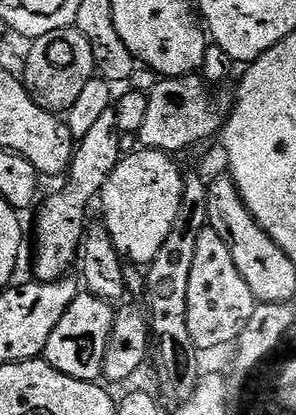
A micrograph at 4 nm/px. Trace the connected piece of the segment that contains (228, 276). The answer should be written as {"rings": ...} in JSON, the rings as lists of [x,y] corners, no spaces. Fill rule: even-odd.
{"rings":[[[210,226],[203,228],[201,238],[197,238],[197,259],[193,262],[193,274],[189,274],[189,334],[193,334],[193,342],[198,348],[236,342],[252,317],[256,303],[253,290],[249,290],[249,282],[241,278],[241,270],[237,270],[233,254],[229,254],[229,246],[225,246],[225,238],[221,238],[221,234],[217,234],[217,230]]]}

